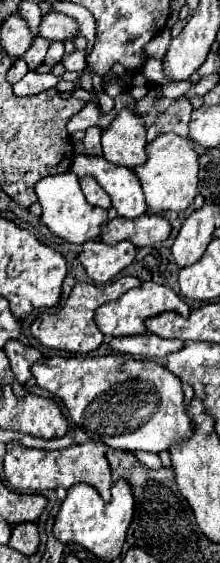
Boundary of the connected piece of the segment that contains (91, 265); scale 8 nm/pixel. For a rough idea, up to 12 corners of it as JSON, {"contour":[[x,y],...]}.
{"contour":[[100,240],[78,258],[92,280],[106,284],[132,264],[136,246]]}

